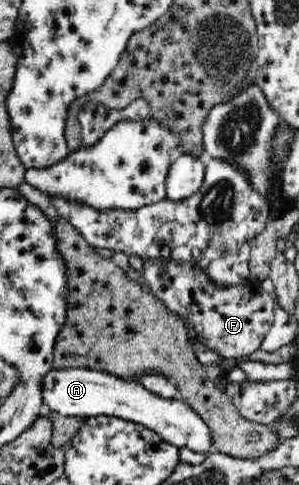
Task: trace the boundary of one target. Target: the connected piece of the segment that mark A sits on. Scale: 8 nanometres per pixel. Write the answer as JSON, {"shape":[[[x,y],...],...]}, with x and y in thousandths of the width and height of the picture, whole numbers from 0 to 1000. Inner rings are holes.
{"shape":[[[298,759],[171,761],[137,786],[144,858],[177,860],[177,849],[224,860],[311,860],[348,856],[401,860],[512,887],[552,909],[595,924],[625,924],[659,934],[722,930],[699,878],[679,862],[609,823],[552,823],[498,806],[455,781],[398,775]]]}

